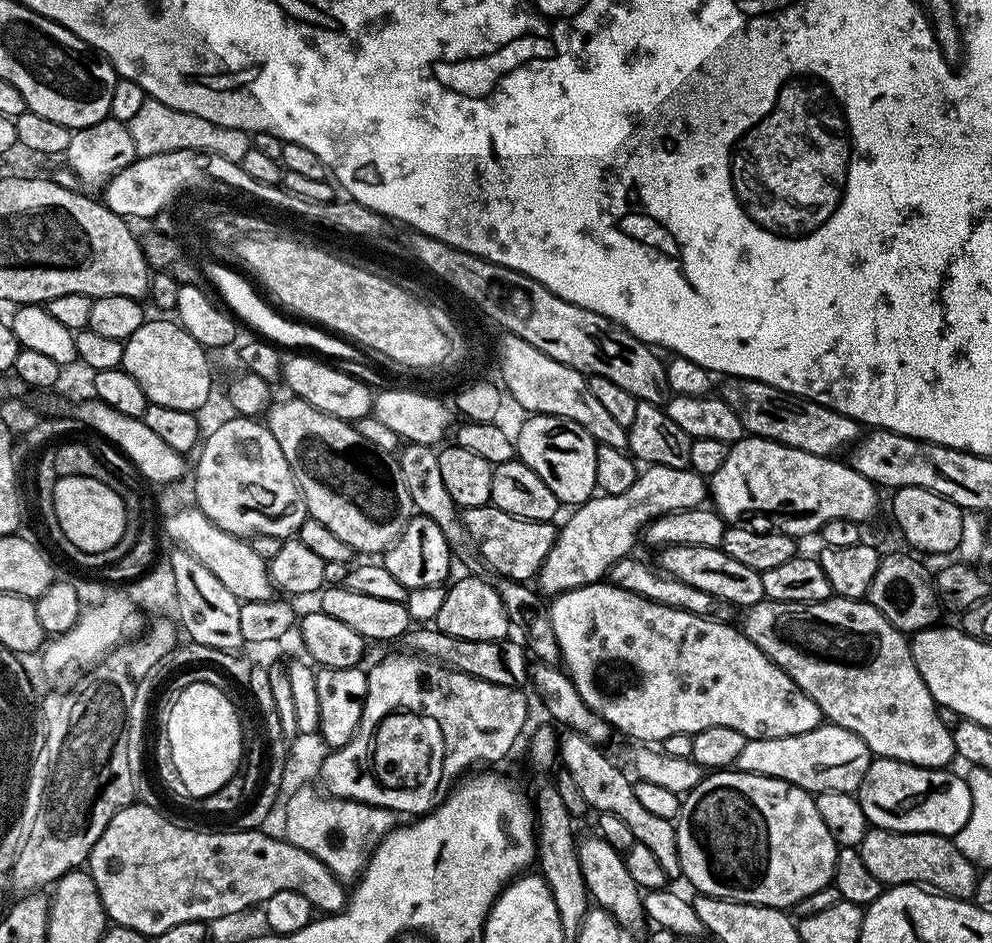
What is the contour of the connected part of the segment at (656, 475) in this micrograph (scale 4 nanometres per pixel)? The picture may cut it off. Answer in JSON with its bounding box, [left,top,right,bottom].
[538,464,705,598]

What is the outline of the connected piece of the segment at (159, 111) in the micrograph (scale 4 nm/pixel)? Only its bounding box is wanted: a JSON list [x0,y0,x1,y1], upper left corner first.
[126,98,252,162]

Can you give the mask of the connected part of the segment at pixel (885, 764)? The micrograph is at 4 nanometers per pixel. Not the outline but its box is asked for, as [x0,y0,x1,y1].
[858,759,970,838]

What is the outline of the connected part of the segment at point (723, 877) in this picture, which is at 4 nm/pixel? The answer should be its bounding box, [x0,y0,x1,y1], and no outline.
[674,770,838,910]

